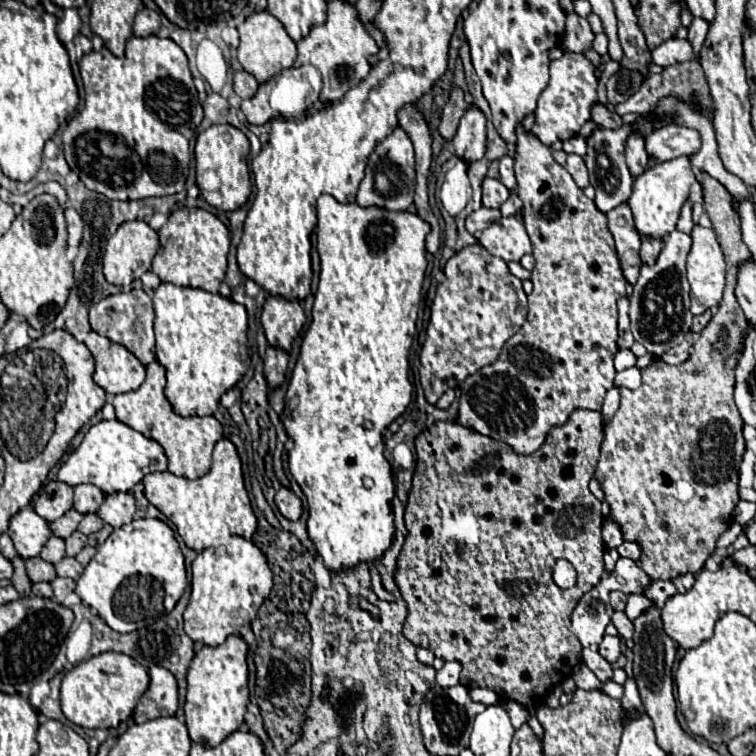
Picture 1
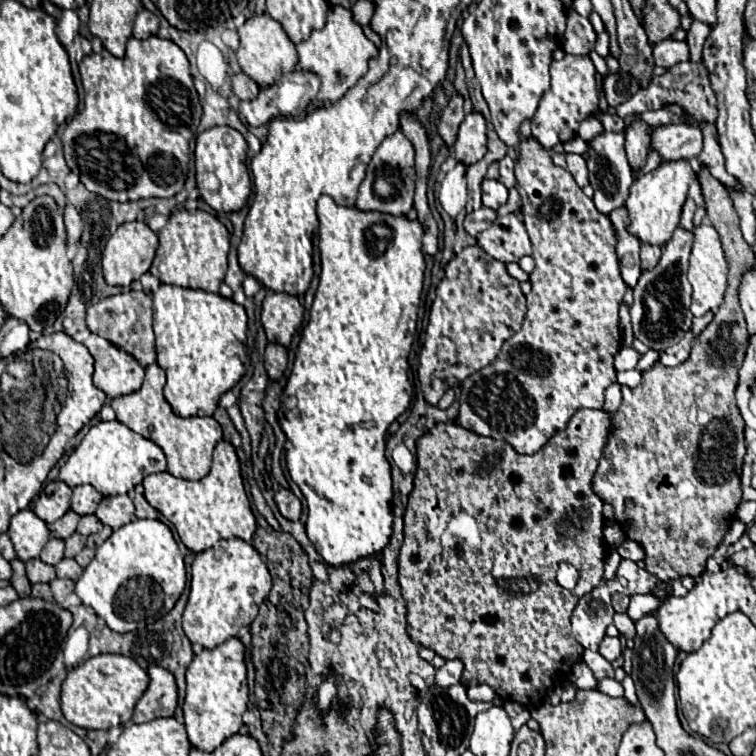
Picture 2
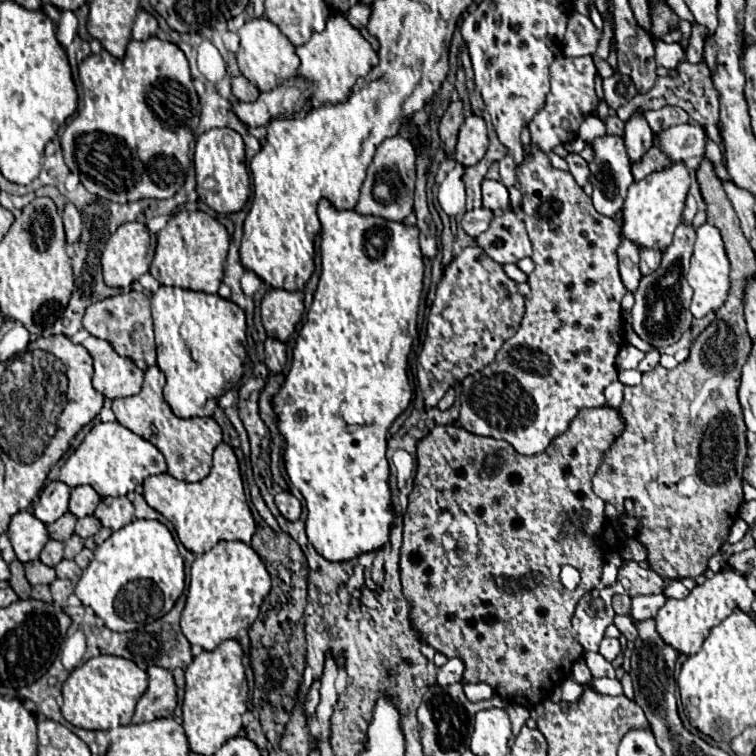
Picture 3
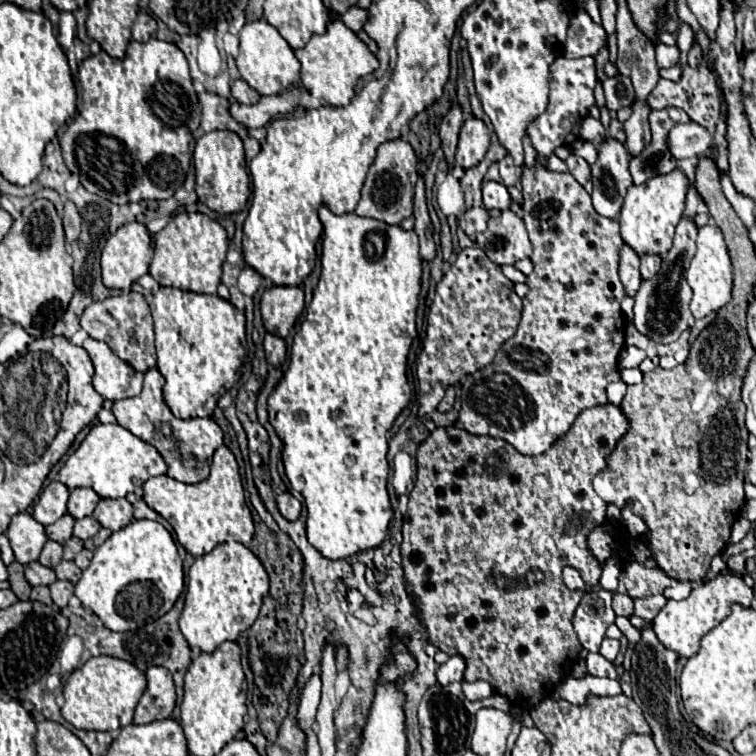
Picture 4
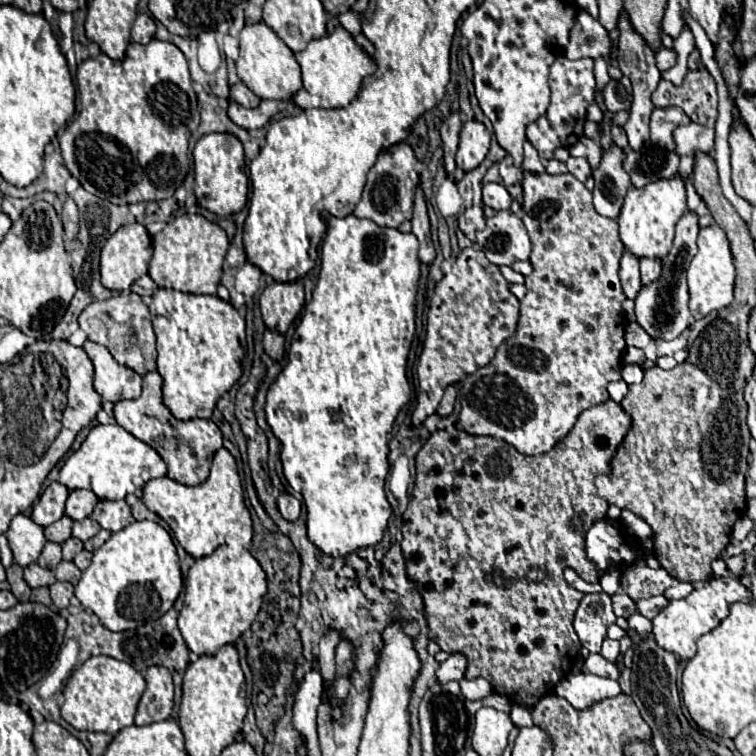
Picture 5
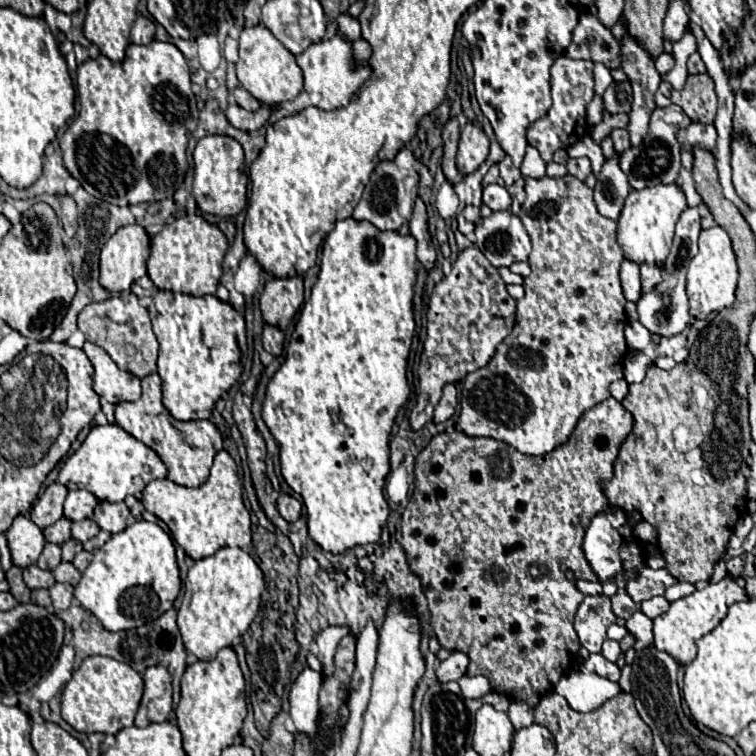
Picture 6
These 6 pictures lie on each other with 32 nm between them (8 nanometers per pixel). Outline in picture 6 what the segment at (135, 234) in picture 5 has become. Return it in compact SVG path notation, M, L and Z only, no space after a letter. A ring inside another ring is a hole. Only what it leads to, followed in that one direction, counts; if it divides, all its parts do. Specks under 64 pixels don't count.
M122 226L100 252L100 286L108 292L130 290L132 282L146 276L150 236L142 226Z

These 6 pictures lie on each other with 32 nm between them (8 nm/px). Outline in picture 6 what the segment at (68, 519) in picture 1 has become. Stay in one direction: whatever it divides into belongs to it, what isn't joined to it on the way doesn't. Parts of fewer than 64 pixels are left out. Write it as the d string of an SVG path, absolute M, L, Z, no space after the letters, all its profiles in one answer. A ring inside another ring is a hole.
M60 518L56 524L44 528L44 538L46 542L52 542L52 544L64 544L66 540L70 540L70 526L72 522L66 520L66 518Z

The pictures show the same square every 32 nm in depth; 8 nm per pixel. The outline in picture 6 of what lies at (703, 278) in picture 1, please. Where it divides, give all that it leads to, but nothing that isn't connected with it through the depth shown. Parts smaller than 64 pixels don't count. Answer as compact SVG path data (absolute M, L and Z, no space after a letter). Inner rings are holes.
M712 226L700 232L698 254L690 260L686 294L690 300L690 314L694 318L706 318L710 312L720 312L734 304L734 290L738 286L738 262L734 258L734 248L730 246L730 236L720 226Z

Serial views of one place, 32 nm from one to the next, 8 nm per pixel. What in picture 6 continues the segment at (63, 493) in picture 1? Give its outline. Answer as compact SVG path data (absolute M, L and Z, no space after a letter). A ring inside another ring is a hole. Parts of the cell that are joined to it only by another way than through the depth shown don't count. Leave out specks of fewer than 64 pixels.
M58 482L50 484L44 490L44 494L38 498L38 502L34 502L34 506L32 506L32 512L30 512L32 522L40 528L46 528L46 526L54 524L56 520L60 520L66 494L68 494L66 486L62 486Z

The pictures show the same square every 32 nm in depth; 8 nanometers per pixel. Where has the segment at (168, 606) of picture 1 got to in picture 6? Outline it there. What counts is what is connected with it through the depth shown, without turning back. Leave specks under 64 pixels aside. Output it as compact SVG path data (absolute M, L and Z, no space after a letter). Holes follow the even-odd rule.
M134 522L124 532L112 534L110 540L94 552L92 562L82 572L74 596L82 608L90 610L100 624L110 630L130 630L152 622L172 608L180 592L180 572L170 536L152 522Z

